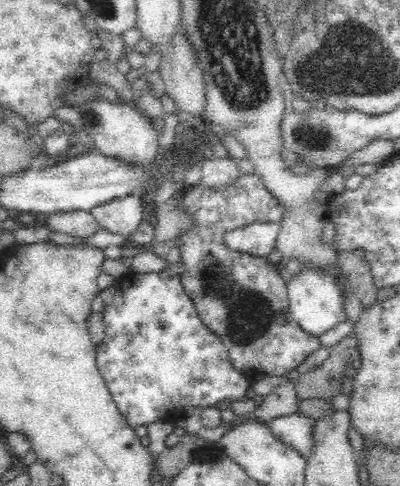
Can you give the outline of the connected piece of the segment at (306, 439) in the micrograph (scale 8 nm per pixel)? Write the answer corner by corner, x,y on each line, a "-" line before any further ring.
300,413
278,416
270,422
266,422
268,429
274,433
278,440
286,446
300,453
306,461
310,459
315,448
314,437
312,437
312,419

